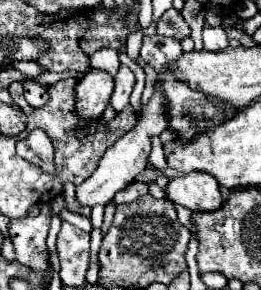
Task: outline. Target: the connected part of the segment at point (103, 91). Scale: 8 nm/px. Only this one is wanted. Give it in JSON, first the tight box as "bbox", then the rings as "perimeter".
{"bbox":[75,71,113,119],"perimeter":[[[89,71],[75,93],[75,113],[83,119],[99,119],[109,103],[113,91],[113,77],[105,71]]]}

